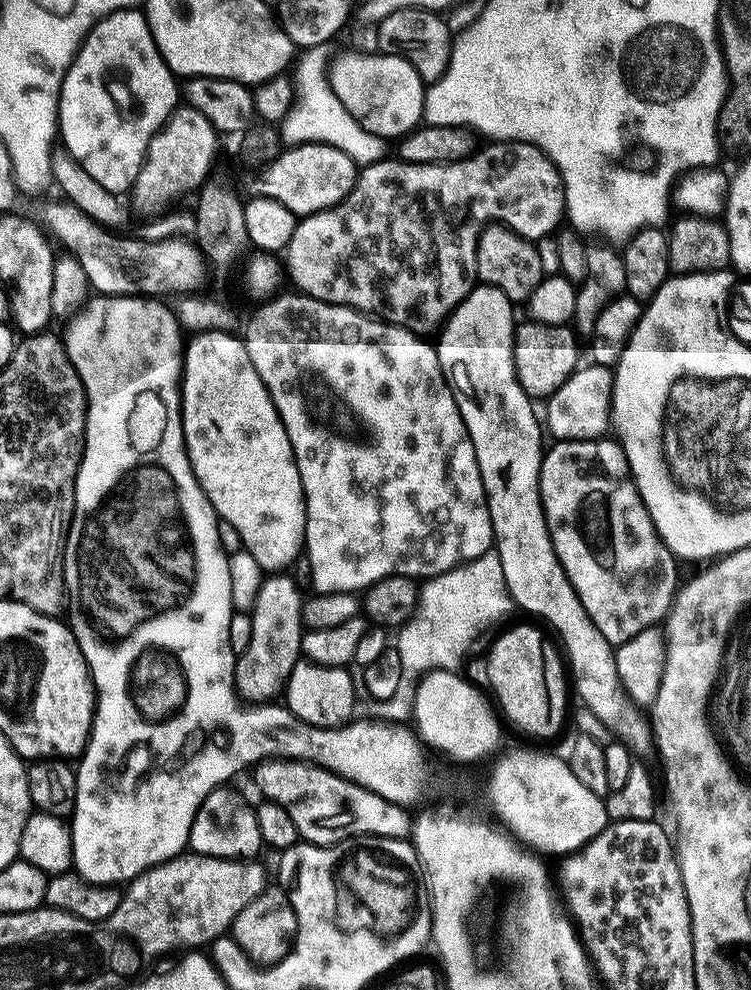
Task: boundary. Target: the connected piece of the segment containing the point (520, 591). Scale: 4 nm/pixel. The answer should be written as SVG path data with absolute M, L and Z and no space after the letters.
M493 284L473 287L471 294L444 321L442 331L439 333L440 344L435 345L440 369L443 370L444 377L447 378L458 402L462 422L470 434L472 449L478 458L478 470L482 474L482 486L490 510L494 550L502 562L502 574L506 574L506 586L508 593L512 595L513 605L532 616L541 616L560 635L560 640L568 651L566 664L570 669L571 679L572 676L576 679L576 692L580 695L579 703L588 707L605 724L609 733L633 753L648 751L651 753L654 748L654 733L645 713L644 716L640 713L643 711L629 696L620 680L613 645L608 644L606 638L602 638L598 626L590 622L590 614L586 614L582 602L578 602L578 594L574 594L574 586L570 586L554 554L544 517L544 507L540 501L540 467L546 451L545 433L542 431L541 417L539 420L535 410L532 409L533 397L524 393L516 377L514 333L518 327L518 320L512 317L512 308L514 301L506 298L506 294L502 294L502 290L498 290Z

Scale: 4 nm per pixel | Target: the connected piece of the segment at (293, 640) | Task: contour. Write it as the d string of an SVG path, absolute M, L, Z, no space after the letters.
M272 574L267 577L263 581L263 584L260 586L260 589L257 592L256 600L253 602L252 607L250 609L250 615L252 617L252 633L250 634L250 646L247 648L245 652L239 653L237 662L236 662L236 674L234 677L234 688L237 693L245 701L248 702L272 702L277 699L276 695L281 695L282 689L288 683L288 676L294 670L294 666L301 659L302 653L300 651L300 637L302 635L302 625L301 625L301 603L302 603L302 595L300 596L300 592L296 589L296 584L291 580L290 577L284 576L288 574Z

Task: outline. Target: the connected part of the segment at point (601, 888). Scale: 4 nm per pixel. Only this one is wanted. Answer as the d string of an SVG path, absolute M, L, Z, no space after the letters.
M655 819L643 820L642 822L634 822L633 820L613 820L605 826L601 832L583 848L577 849L576 852L570 852L567 856L559 861L560 864L560 884L558 880L558 888L564 891L564 900L568 903L567 911L570 913L571 919L574 921L575 927L578 929L578 936L582 942L594 942L600 944L606 936L602 934L620 934L620 930L628 930L626 934L638 934L640 942L630 942L630 944L638 944L638 948L646 948L646 952L654 954L654 960L694 960L694 946L692 945L692 915L688 909L688 895L684 889L684 879L680 873L680 862L677 853L674 851L674 844L668 841L668 836L664 833L664 828L660 824L656 824Z

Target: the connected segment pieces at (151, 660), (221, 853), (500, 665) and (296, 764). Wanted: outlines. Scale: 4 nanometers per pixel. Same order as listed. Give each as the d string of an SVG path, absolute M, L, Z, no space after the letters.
M134 644L125 658L123 669L125 678L123 696L128 705L131 705L131 714L142 718L145 724L154 725L161 721L170 722L172 717L177 717L182 712L189 679L172 653L151 648L148 644Z
M221 786L211 792L204 800L202 806L196 811L192 822L191 832L188 835L189 849L202 856L222 857L224 859L253 859L264 843L255 809L246 806L245 800L231 788Z
M516 624L508 628L492 644L486 653L488 661L488 688L500 703L499 711L516 728L528 736L552 736L566 724L564 707L568 704L568 692L564 689L566 668L556 657L552 644L532 624Z
M269 758L255 765L256 784L260 787L261 797L264 800L273 800L278 806L290 814L294 821L297 837L309 844L336 844L345 839L346 834L358 836L385 836L395 840L403 840L412 831L413 817L408 817L409 809L396 804L393 800L382 798L378 793L371 792L362 786L350 782L346 778L329 772L327 768L320 768L303 760L282 760Z

